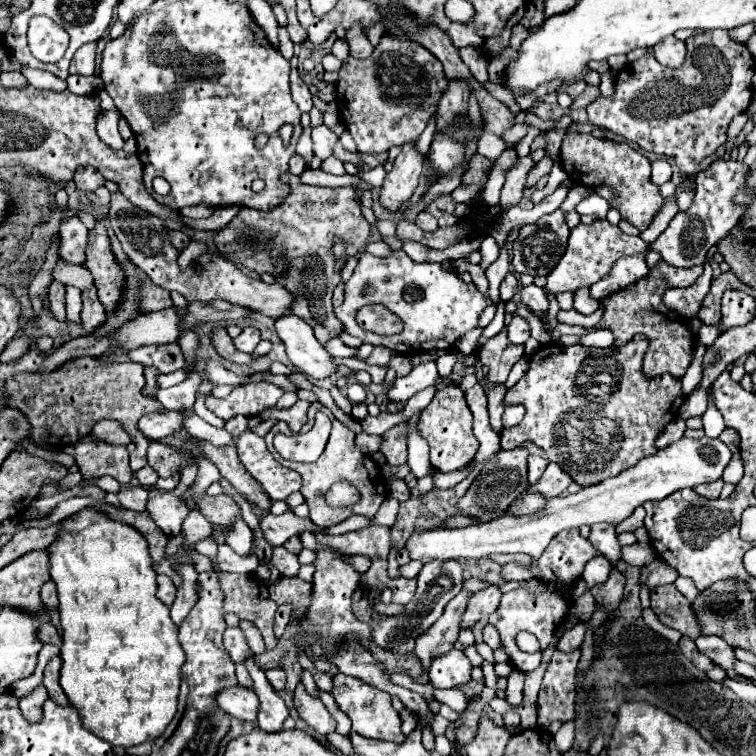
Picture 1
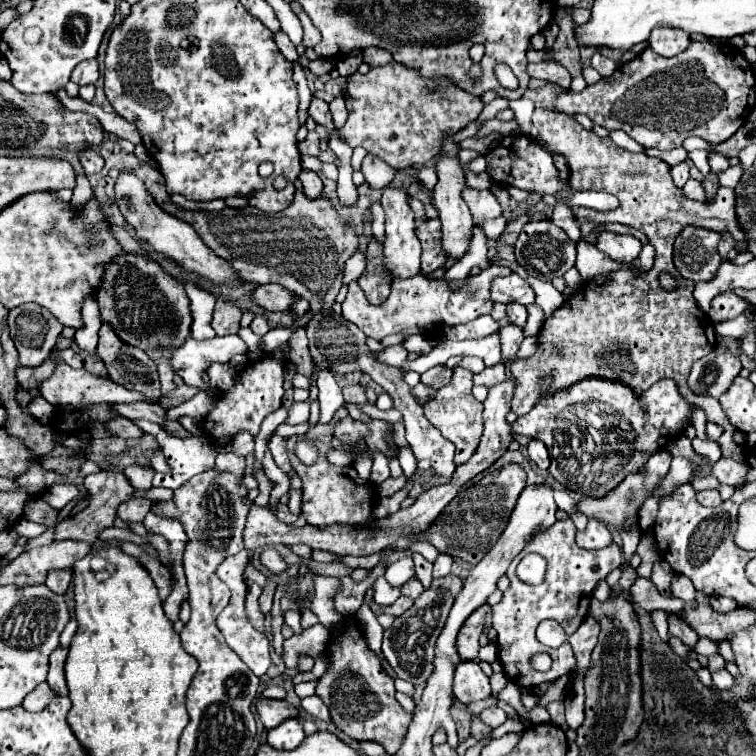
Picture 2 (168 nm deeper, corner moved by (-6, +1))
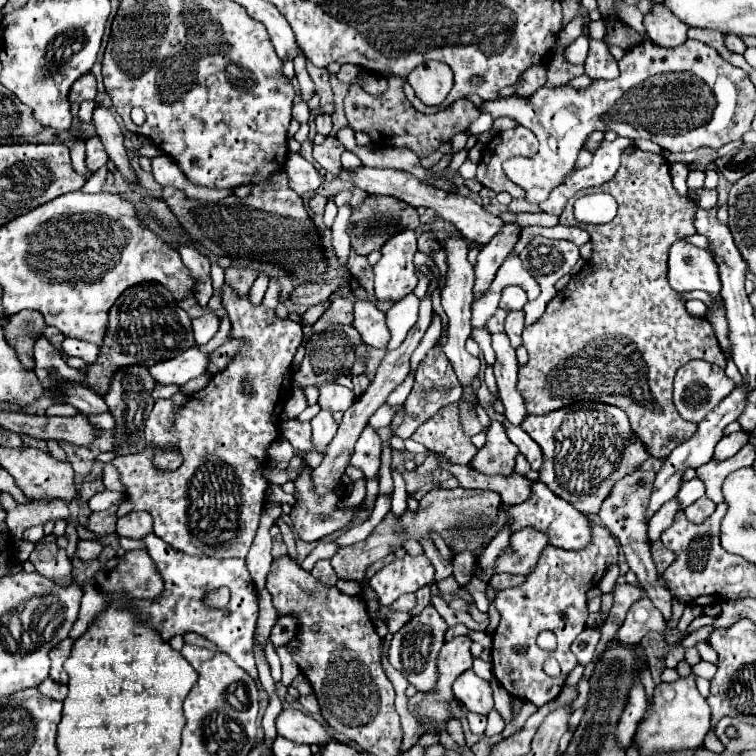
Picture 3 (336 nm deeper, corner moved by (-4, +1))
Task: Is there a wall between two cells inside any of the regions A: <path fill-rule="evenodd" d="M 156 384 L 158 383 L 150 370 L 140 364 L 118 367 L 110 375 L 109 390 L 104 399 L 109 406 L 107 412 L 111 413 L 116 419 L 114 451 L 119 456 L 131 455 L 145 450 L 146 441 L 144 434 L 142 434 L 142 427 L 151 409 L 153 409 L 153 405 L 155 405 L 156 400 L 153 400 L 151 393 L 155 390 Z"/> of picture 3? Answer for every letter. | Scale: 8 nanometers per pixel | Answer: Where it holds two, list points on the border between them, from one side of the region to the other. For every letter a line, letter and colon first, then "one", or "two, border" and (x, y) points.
A: one

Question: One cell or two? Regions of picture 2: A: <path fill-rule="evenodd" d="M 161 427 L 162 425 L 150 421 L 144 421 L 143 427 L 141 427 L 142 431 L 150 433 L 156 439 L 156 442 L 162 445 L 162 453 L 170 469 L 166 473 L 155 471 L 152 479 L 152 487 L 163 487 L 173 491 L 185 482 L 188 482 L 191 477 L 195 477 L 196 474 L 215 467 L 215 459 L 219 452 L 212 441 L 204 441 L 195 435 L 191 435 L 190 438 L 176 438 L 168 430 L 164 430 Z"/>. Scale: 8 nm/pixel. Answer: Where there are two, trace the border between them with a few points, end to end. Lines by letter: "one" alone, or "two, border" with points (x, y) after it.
A: one

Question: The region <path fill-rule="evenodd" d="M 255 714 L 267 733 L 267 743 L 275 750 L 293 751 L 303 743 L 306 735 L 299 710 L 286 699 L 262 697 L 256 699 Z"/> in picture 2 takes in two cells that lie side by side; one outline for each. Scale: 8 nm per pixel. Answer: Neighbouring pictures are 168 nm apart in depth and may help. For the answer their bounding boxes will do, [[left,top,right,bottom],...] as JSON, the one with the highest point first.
[[255,697,301,731],[267,718,306,751]]

